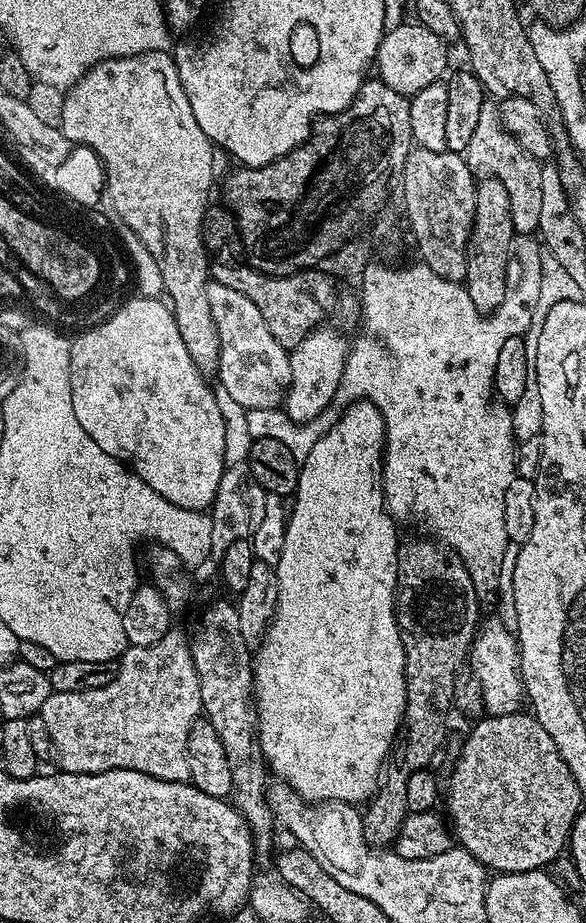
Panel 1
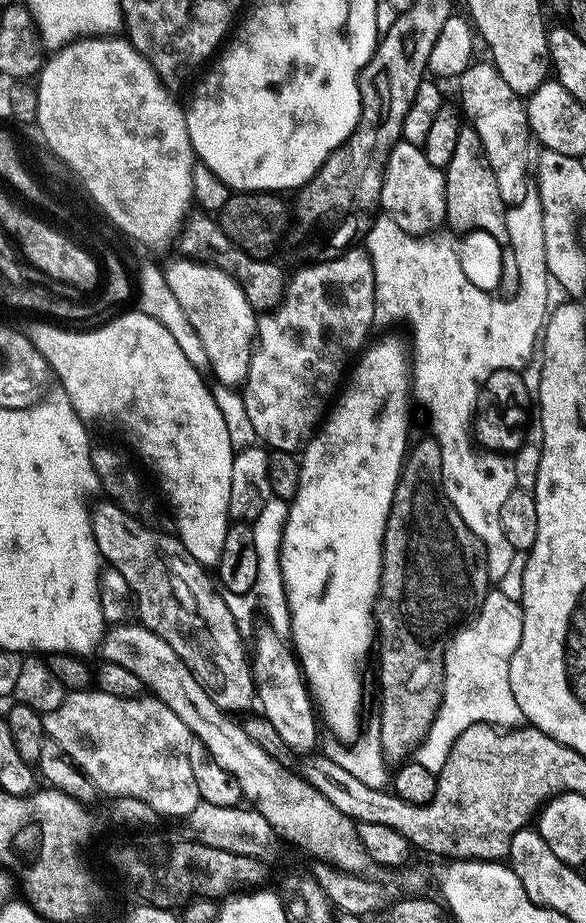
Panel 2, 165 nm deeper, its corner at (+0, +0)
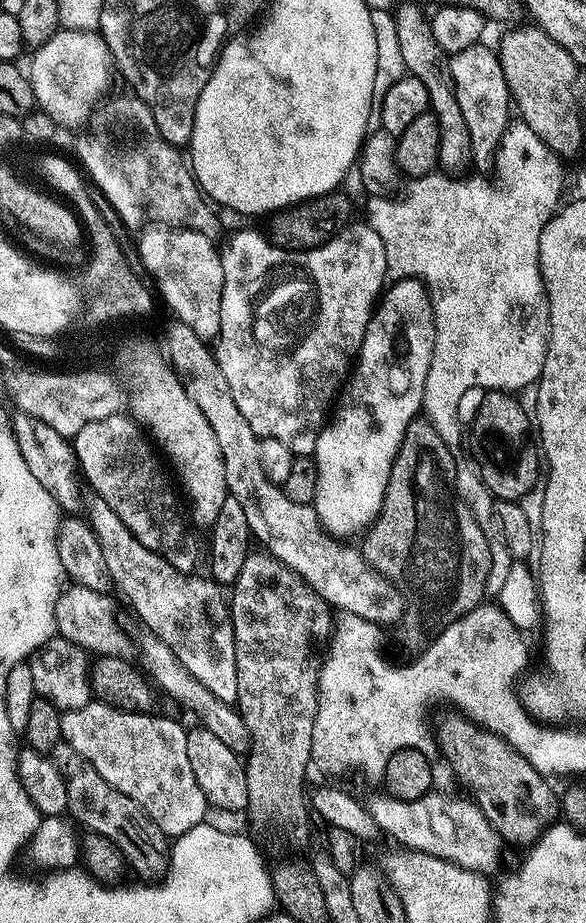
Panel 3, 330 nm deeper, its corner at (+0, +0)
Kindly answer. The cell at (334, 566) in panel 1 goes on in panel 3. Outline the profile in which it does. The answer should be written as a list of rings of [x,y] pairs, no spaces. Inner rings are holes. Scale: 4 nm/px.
[[[398,280],[387,285],[375,312],[366,326],[360,354],[334,404],[334,411],[324,427],[316,433],[314,459],[318,470],[318,490],[314,507],[322,526],[330,536],[352,538],[355,532],[371,528],[390,482],[394,458],[402,446],[402,438],[412,420],[421,415],[424,407],[426,374],[434,354],[434,314],[432,300],[421,280]]]

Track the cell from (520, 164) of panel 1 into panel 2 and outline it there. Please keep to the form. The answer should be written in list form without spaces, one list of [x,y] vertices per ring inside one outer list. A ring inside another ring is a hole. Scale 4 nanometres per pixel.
[[[474,62],[458,77],[460,84],[460,104],[467,123],[482,138],[482,146],[486,150],[486,158],[490,162],[490,170],[494,170],[494,178],[498,182],[498,194],[502,194],[502,202],[506,206],[515,206],[523,202],[530,191],[530,174],[528,178],[528,140],[530,129],[528,126],[528,109],[525,101],[510,86],[506,86],[502,74],[491,62]]]

